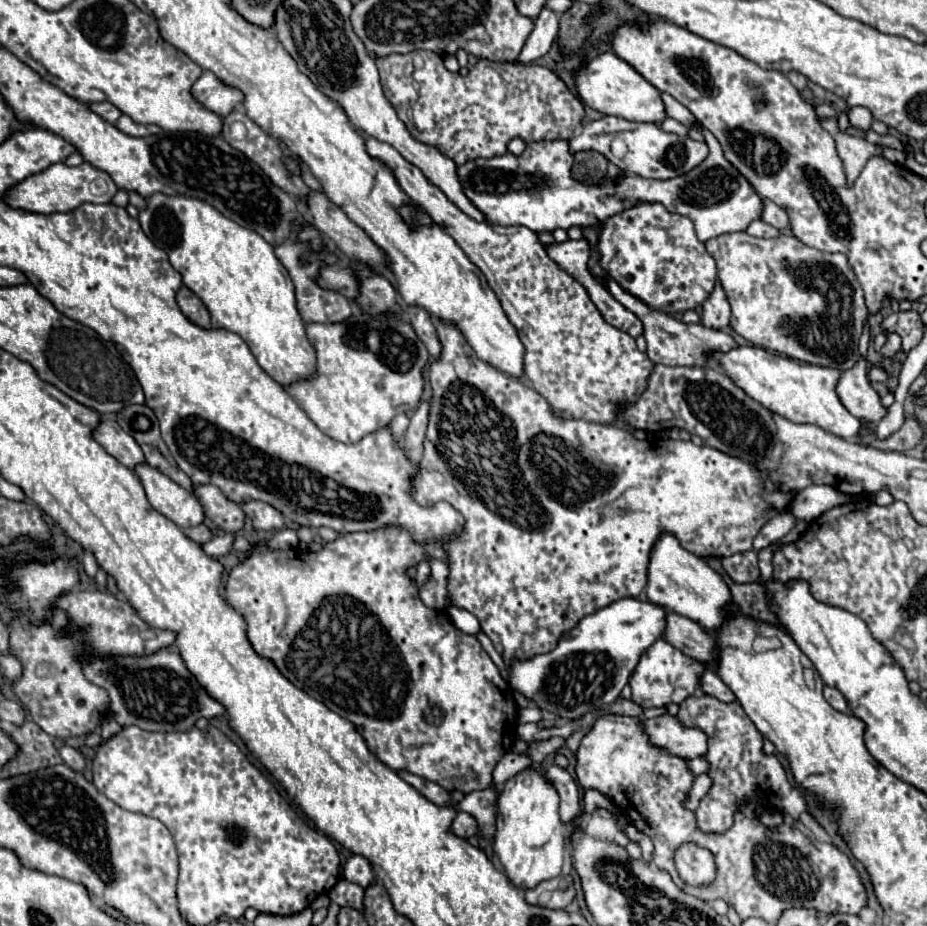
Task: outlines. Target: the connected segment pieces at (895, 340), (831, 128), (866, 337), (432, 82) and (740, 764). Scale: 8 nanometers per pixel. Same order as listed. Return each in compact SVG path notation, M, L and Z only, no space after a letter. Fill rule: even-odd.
M893 332L893 334L889 334L885 346L881 348L881 354L883 356L895 356L899 350L901 350L901 336Z
M817 118L817 120L821 124L821 128L833 136L833 140L837 144L837 152L843 160L849 184L859 176L859 172L865 168L867 160L873 156L883 156L883 158L887 158L895 164L901 164L901 166L907 160L905 152L901 152L901 150L895 150L895 148L885 146L885 144L871 144L863 138L855 138L855 136L841 132L837 126L837 118Z
M864 325L863 333L859 339L859 352L861 360L847 372L841 374L841 380L837 384L837 394L843 402L843 406L859 420L867 420L871 424L877 424L885 414L887 408L881 404L879 394L867 380L866 354L870 342L870 326Z
M415 50L415 52L409 52L409 54L393 54L393 56L375 56L375 62L377 62L377 68L379 68L379 76L381 76L381 86L383 86L383 92L385 92L385 98L393 104L393 108L397 110L397 116L399 120L407 126L407 130L411 132L411 136L423 144L429 144L429 146L435 146L443 156L449 154L449 158L461 166L465 164L467 160L475 160L475 158L493 158L493 156L499 156L499 154L505 154L507 152L507 144L513 140L513 138L521 138L523 142L537 142L537 140L569 140L575 132L575 128L583 122L585 118L585 108L581 104L581 100L565 86L565 82L553 74L549 68L543 68L543 66L537 66L537 64L521 64L521 62L491 62L491 60L479 60L467 76L461 76L461 74L455 74L455 72L449 72L445 66L443 66L443 58L435 52L429 52L429 50ZM415 54L421 54L423 58L423 66L421 68L415 68L413 66L413 56Z
M701 696L701 698L685 698L681 704L679 704L679 714L677 718L681 720L681 724L685 726L697 726L701 728L707 736L709 736L709 750L705 754L705 758L709 760L711 764L711 770L709 770L709 776L713 778L713 788L711 792L701 800L699 808L697 808L697 826L703 830L703 832L725 832L731 824L733 824L733 812L737 810L739 802L743 798L757 798L757 790L761 786L761 790L765 790L769 795L768 800L770 805L783 814L791 816L791 818L799 818L801 812L805 812L805 800L803 796L799 794L797 788L791 786L787 775L781 762L771 754L771 756L765 756L761 746L763 746L763 734L755 728L755 724L749 720L749 716L743 712L741 704L739 702L731 702L731 704L725 704L725 702L719 702L717 698L711 698L711 696Z

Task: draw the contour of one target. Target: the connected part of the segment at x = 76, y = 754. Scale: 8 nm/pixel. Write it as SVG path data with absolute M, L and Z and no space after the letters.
M61 746L61 748L59 748L59 754L61 754L63 762L65 762L69 768L73 768L73 770L77 770L77 772L83 772L85 760L83 760L83 756L81 756L79 750L75 750L75 748L71 748L71 746Z

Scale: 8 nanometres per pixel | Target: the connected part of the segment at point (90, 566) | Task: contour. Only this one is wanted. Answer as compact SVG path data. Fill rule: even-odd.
M84 552L82 559L82 567L85 574L91 578L95 576L98 571L98 564L92 552Z

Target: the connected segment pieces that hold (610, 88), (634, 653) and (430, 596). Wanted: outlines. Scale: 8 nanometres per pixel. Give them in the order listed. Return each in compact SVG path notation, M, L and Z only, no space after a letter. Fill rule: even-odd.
M605 52L597 56L577 72L577 92L587 106L591 106L601 114L611 114L631 122L651 122L651 124L659 124L667 118L661 92L651 82L647 82L631 64L621 60L615 52Z
M625 598L617 600L595 614L589 614L581 620L581 624L587 626L575 626L571 632L567 632L555 650L535 656L531 660L513 662L509 666L509 686L521 694L525 694L531 702L535 702L539 708L551 712L559 718L579 718L593 708L599 708L603 704L611 704L619 698L623 686L627 684L631 672L635 670L641 654L665 632L665 608L653 602L643 602L639 598Z
M431 558L431 580L419 586L419 596L425 606L437 608L437 610L451 606L447 596L447 572L449 570L445 562Z

